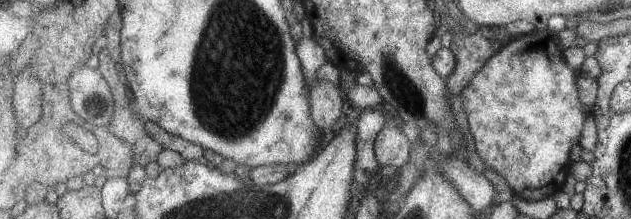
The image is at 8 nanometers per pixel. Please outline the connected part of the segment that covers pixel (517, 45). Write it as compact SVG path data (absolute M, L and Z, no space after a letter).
M536 29L528 35L515 37L501 52L498 52L493 59L487 63L487 66L484 66L483 69L477 73L475 79L471 81L469 87L463 91L459 99L459 102L464 104L463 107L468 116L469 128L475 138L477 157L479 157L479 160L485 162L498 174L503 176L514 191L514 194L528 201L540 201L556 195L559 192L563 192L571 176L573 165L573 161L571 161L571 149L573 149L575 143L578 142L579 144L583 127L585 127L585 121L587 121L587 117L593 113L593 109L587 109L587 107L581 103L581 93L579 93L579 87L577 87L577 79L582 75L579 69L575 72L565 63L563 51L564 50L557 44L557 41L555 41L553 33L547 30L539 31Z

